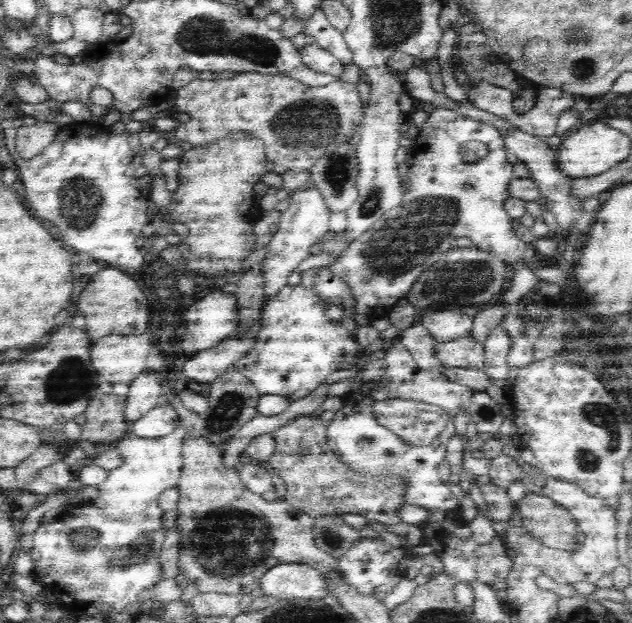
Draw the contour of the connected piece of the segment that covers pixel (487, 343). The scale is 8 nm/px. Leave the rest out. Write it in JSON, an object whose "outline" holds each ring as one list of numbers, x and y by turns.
{"outline":[[501,325,492,327,488,337,483,341,484,351,486,353,485,372,492,383,496,383,500,388,508,389,508,365,506,365,506,355,508,355,511,337,504,331]]}

